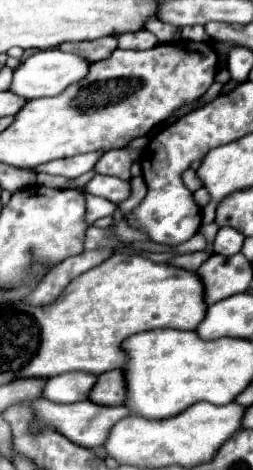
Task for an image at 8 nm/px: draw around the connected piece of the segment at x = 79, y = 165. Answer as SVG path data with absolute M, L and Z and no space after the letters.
M104 150L98 152L88 152L72 158L62 158L62 160L52 160L48 164L40 164L34 168L34 172L46 172L46 174L56 174L64 178L78 178L86 172L90 172L96 164L96 160L104 154Z

